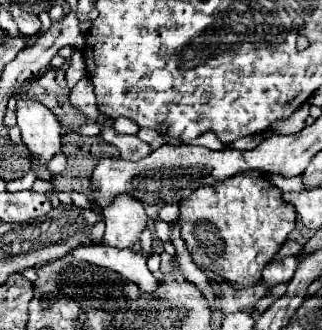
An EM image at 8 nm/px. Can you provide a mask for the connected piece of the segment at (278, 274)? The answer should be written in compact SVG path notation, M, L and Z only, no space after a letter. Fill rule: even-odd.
M286 257L286 259L282 259L282 261L268 263L268 265L264 267L262 281L264 281L264 285L266 285L268 289L272 289L272 287L276 287L276 285L280 285L280 283L288 283L288 281L292 279L296 267L298 267L296 257Z

